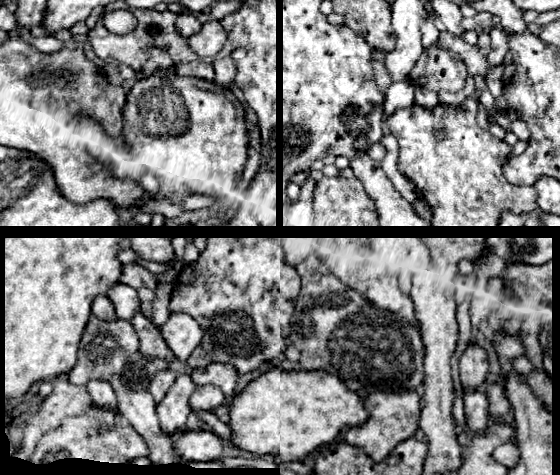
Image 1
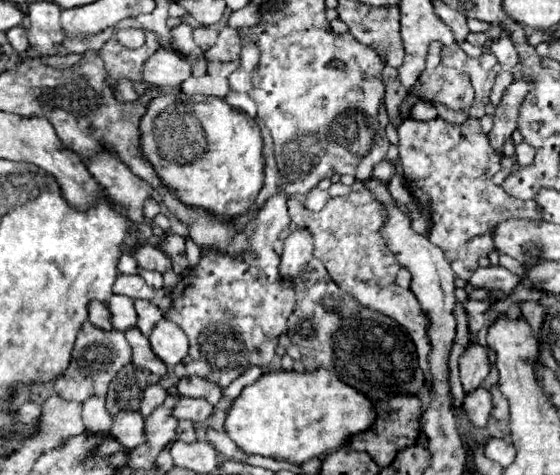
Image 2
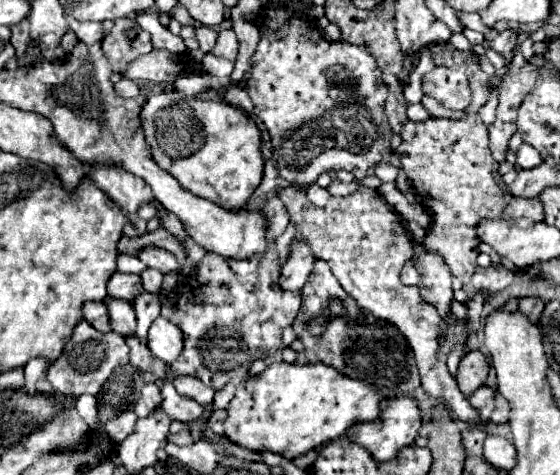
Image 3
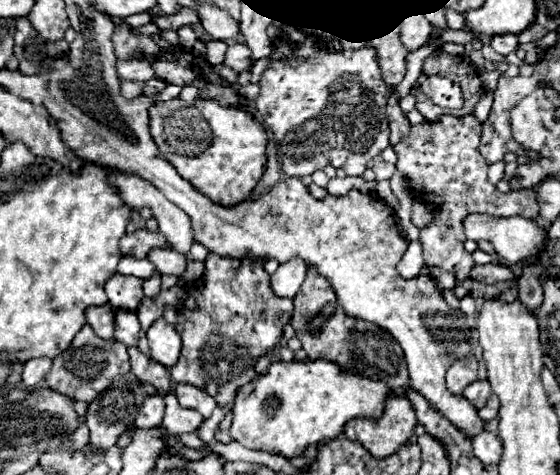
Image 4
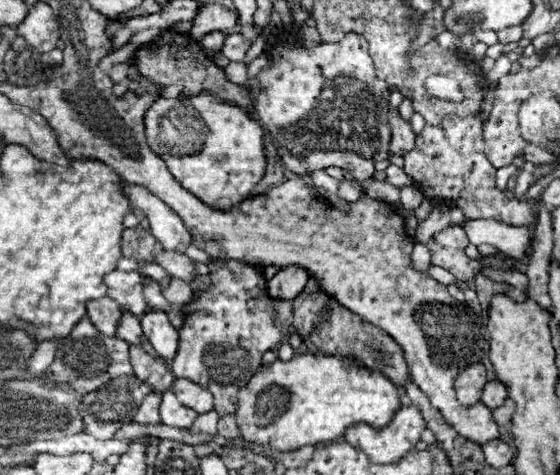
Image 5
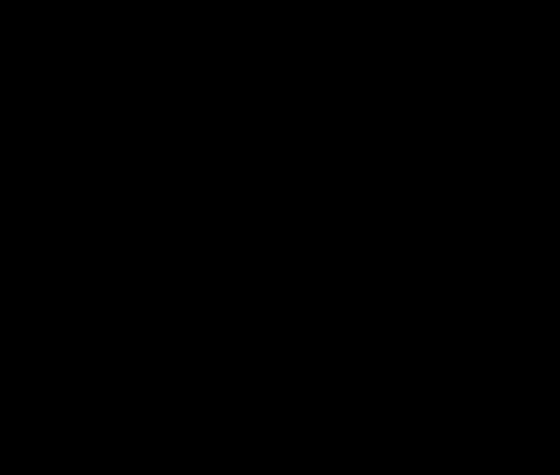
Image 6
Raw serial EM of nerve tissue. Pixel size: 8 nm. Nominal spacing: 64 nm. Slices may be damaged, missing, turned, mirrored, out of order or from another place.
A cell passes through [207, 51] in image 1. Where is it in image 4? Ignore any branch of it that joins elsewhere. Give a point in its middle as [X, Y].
[239, 56]

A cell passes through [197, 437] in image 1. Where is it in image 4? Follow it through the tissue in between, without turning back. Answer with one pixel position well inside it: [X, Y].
[210, 468]

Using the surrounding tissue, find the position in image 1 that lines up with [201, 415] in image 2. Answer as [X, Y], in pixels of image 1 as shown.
[208, 407]

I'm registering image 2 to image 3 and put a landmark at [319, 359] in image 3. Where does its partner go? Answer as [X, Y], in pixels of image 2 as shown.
[317, 363]

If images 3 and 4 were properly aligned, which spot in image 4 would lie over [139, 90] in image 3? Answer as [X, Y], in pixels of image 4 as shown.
[146, 91]

